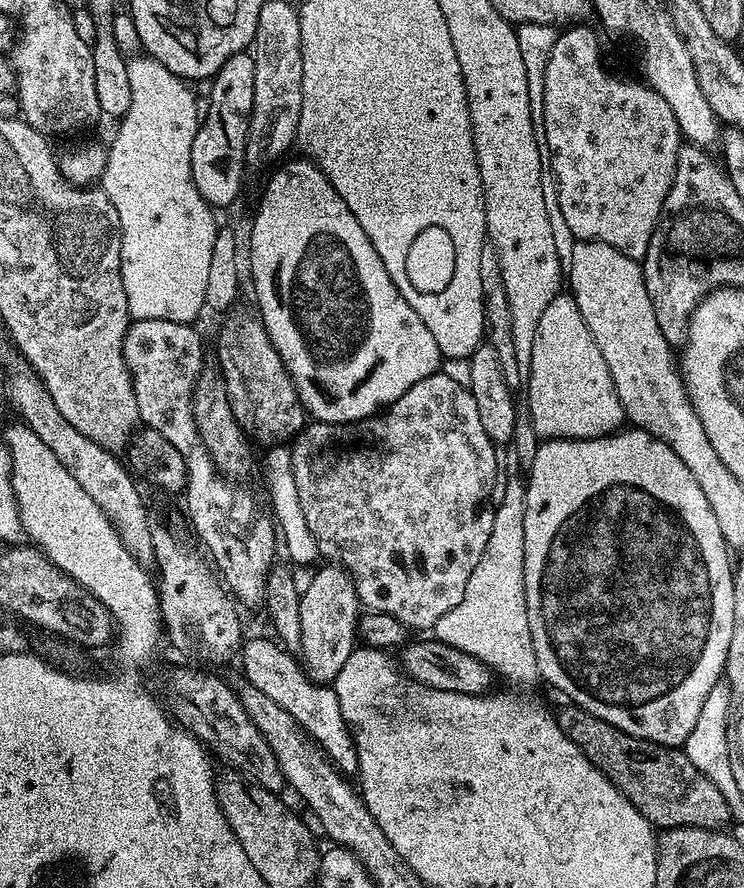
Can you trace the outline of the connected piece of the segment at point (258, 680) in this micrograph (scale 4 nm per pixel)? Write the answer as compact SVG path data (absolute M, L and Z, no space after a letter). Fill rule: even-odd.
M249 637L241 647L241 658L240 666L247 680L294 717L341 773L355 773L358 770L357 748L348 723L342 718L340 696L335 687L314 683L305 674L295 655L270 638Z

